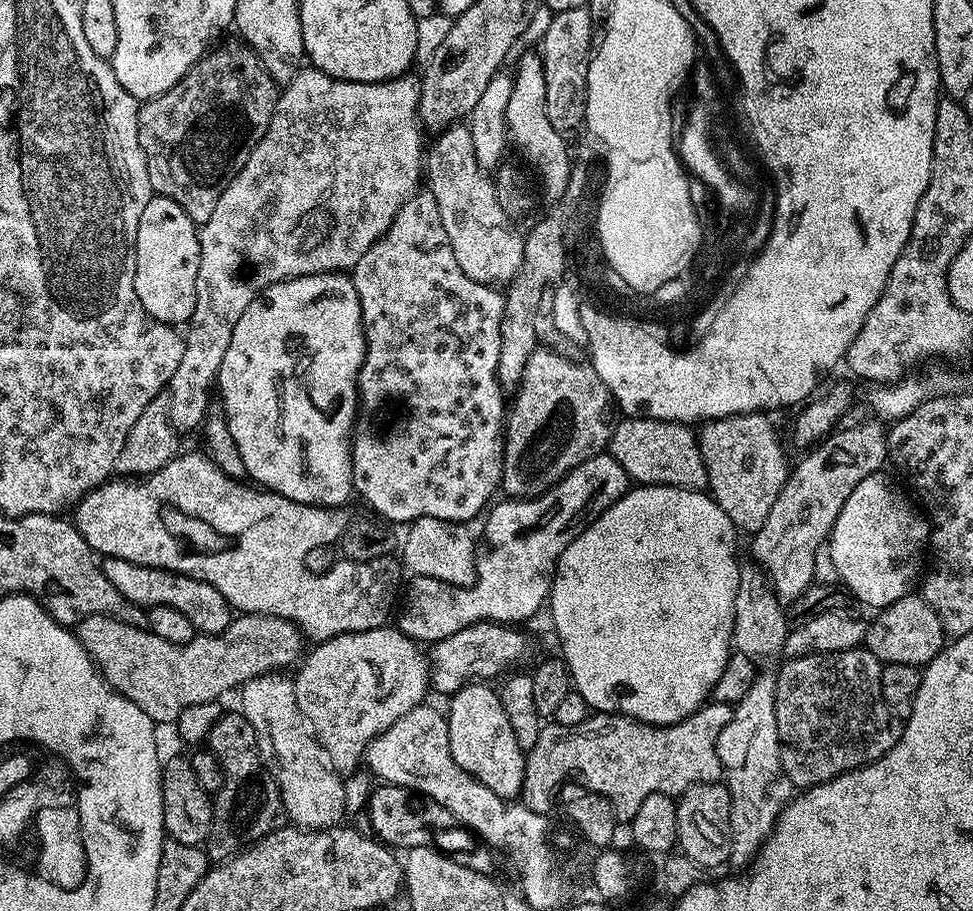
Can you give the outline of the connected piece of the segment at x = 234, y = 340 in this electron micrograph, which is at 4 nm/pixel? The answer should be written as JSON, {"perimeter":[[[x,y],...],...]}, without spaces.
{"perimeter":[[[323,272],[283,280],[277,284],[271,284],[263,292],[259,292],[254,298],[254,302],[250,302],[250,306],[246,306],[242,318],[238,318],[238,322],[234,322],[234,334],[230,334],[230,346],[226,346],[226,355],[222,357],[218,377],[218,389],[220,388],[218,400],[223,407],[226,422],[230,426],[230,434],[234,434],[238,454],[242,454],[242,462],[246,465],[249,477],[259,487],[269,492],[282,494],[299,504],[318,504],[326,508],[347,505],[348,495],[351,497],[354,492],[352,486],[352,426],[356,423],[358,381],[363,364],[364,323],[362,323],[358,290],[354,290],[351,275],[343,272]]]}

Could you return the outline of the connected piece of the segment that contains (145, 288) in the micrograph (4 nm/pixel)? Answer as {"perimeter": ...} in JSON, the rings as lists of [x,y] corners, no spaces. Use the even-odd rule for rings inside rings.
{"perimeter":[[[153,194],[138,218],[138,238],[136,239],[136,269],[134,270],[134,290],[138,290],[138,302],[147,310],[153,320],[173,326],[183,325],[194,314],[196,283],[198,282],[198,262],[200,261],[200,234],[198,225],[191,220],[174,202],[165,196]]]}

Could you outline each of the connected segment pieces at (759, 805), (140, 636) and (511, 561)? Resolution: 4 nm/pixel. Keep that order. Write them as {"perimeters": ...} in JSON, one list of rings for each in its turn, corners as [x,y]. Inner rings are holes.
{"perimeters":[[[[761,671],[757,675],[756,680],[750,686],[750,690],[746,690],[744,697],[738,701],[733,707],[732,717],[730,722],[726,722],[726,726],[722,726],[722,734],[718,734],[718,758],[720,759],[720,766],[722,769],[723,783],[728,786],[728,793],[730,794],[730,834],[732,835],[732,854],[730,857],[731,863],[734,865],[747,866],[756,858],[756,853],[760,851],[760,847],[764,841],[776,831],[776,819],[782,814],[785,804],[792,799],[794,795],[794,785],[790,782],[790,778],[786,774],[786,770],[782,770],[782,762],[780,761],[780,739],[778,738],[778,718],[776,717],[776,672]]],[[[240,614],[228,624],[225,632],[216,636],[198,634],[185,644],[171,644],[166,638],[149,632],[147,627],[139,624],[127,624],[113,616],[91,616],[75,625],[76,637],[80,645],[90,654],[96,668],[104,681],[118,694],[130,698],[142,714],[152,719],[157,726],[175,725],[178,714],[186,710],[186,706],[194,706],[198,702],[219,701],[223,692],[239,689],[247,680],[255,676],[265,676],[267,672],[284,670],[287,664],[295,665],[305,651],[305,637],[299,628],[288,620],[277,616],[259,614]]],[[[601,454],[567,472],[555,488],[546,490],[540,496],[526,500],[504,498],[501,504],[493,503],[483,517],[484,540],[482,536],[482,542],[476,545],[476,580],[469,588],[459,588],[441,580],[431,580],[429,576],[412,576],[407,581],[407,584],[410,581],[408,593],[404,592],[402,596],[404,609],[398,621],[400,631],[421,645],[431,646],[480,620],[493,620],[495,624],[509,626],[523,625],[523,620],[530,619],[543,604],[545,607],[552,590],[552,575],[556,573],[556,563],[562,550],[566,550],[566,546],[582,534],[584,527],[597,520],[611,504],[624,496],[626,488],[620,485],[620,480],[622,473],[618,462]]]]}

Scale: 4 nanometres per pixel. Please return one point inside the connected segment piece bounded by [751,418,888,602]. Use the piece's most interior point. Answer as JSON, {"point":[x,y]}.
{"point":[785,550]}

